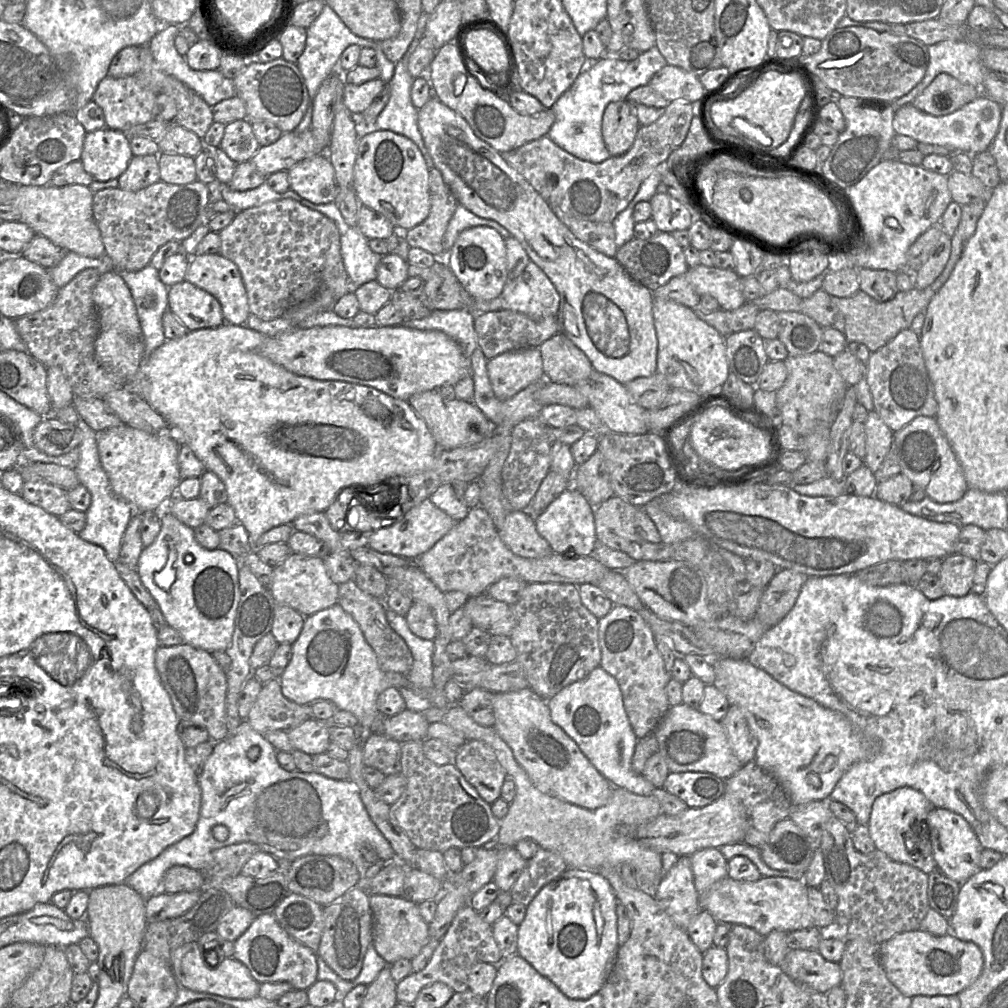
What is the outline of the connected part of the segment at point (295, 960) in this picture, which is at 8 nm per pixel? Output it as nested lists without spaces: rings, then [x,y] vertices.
[[[273,913],[256,916],[249,928],[234,941],[233,958],[243,963],[259,983],[287,982],[295,990],[307,990],[317,980],[317,952],[288,934]]]

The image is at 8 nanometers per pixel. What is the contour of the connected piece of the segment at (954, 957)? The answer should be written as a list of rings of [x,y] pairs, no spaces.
[[[921,930],[902,932],[880,944],[879,958],[889,981],[905,996],[916,995],[958,995],[970,986],[980,975],[983,968],[983,954],[973,942],[962,941],[951,932],[935,936]]]

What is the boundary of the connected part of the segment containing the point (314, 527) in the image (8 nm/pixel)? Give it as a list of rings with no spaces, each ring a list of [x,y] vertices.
[[[324,512],[301,515],[292,522],[292,526],[295,530],[308,533],[324,542],[330,553],[350,553],[341,544],[340,532],[331,526]]]

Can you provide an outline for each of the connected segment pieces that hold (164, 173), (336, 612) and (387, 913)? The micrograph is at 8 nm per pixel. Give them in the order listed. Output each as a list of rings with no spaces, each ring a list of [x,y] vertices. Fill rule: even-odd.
[[[174,153],[158,154],[160,180],[168,184],[183,185],[197,180],[193,157]]]
[[[339,603],[305,617],[303,629],[292,644],[291,660],[278,680],[282,694],[289,701],[299,705],[310,705],[318,700],[331,701],[338,710],[352,713],[357,718],[359,727],[382,734],[384,716],[377,708],[377,698],[389,687],[386,674],[380,668],[376,654],[358,623]]]
[[[370,895],[373,915],[373,945],[388,965],[399,959],[411,960],[429,942],[429,924],[422,918],[418,904],[388,895]]]

